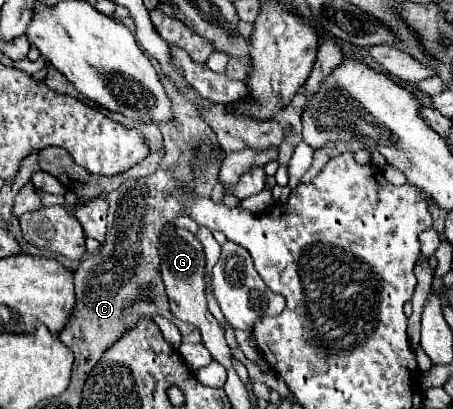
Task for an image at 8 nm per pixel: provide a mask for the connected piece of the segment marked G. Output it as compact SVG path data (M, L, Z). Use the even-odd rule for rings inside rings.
M166 226L160 234L160 274L162 282L170 300L170 310L172 314L188 324L194 324L202 332L202 342L212 354L216 362L222 366L232 366L232 352L226 342L224 330L218 324L218 320L210 314L208 310L208 300L206 300L206 258L204 258L204 248L198 242L198 238L184 230L184 228L174 228Z

